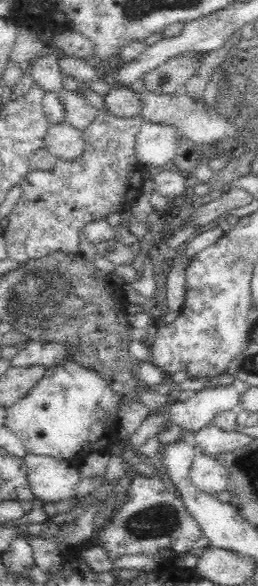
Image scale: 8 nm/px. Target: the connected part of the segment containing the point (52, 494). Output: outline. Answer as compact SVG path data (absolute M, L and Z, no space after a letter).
M26 453L24 464L33 495L44 503L56 504L58 501L70 499L81 481L79 468L73 468L63 458Z

